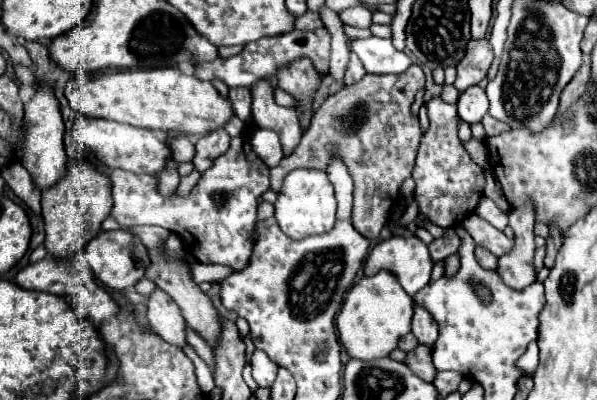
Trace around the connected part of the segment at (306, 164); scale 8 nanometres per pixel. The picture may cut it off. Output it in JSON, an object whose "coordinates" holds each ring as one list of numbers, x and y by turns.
{"coordinates":[[413,64,403,74,375,76,367,74,361,82,341,88,329,96,309,130,303,134,299,146,281,160,279,166,271,168,271,190,279,192,285,174,295,168,317,168,325,170,333,154,343,156,349,174,355,182,355,204,353,204,353,226,365,238,379,238,381,228,389,220,389,212,399,198,399,186,411,176,415,156,421,140,419,118,413,116,411,106,415,94,425,86,425,74,421,66]]}

